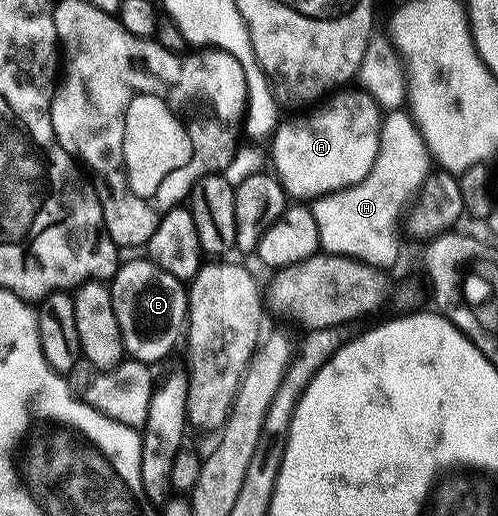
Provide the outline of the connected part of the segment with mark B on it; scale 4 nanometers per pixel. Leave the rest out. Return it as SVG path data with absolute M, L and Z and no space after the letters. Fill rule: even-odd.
M142 258L143 260L131 260L128 262L120 263L115 275L109 281L111 290L111 297L113 298L113 314L117 314L117 326L121 326L123 331L123 350L130 359L140 360L142 364L148 366L155 366L158 360L163 360L175 348L175 343L180 343L181 337L185 332L185 325L187 323L187 297L189 295L188 289L185 287L184 281L173 278L173 274L169 274L165 270L161 270L150 258Z

